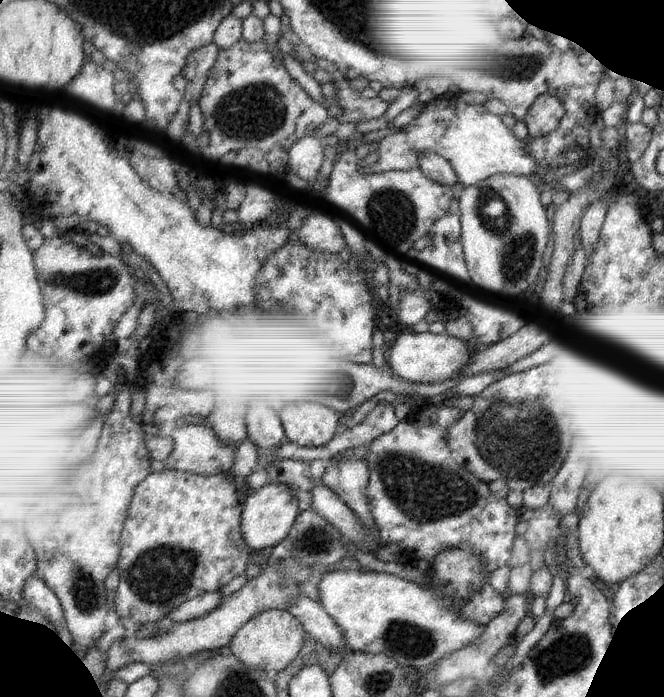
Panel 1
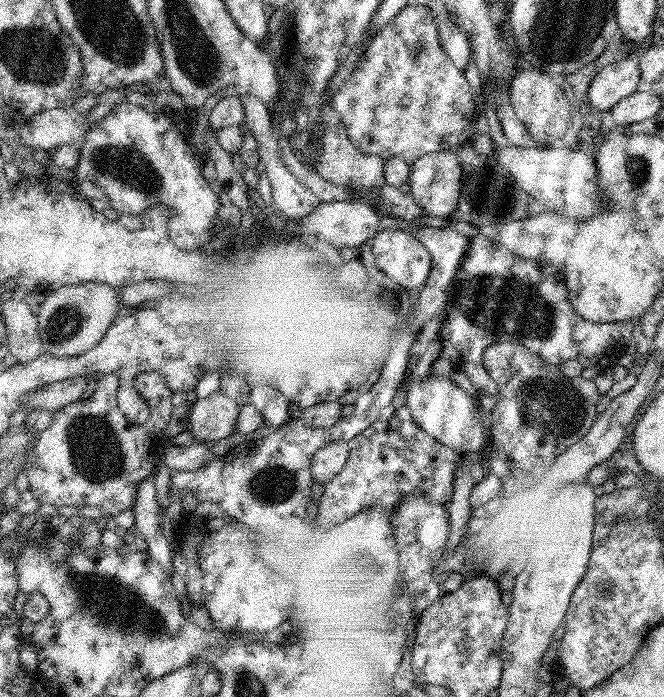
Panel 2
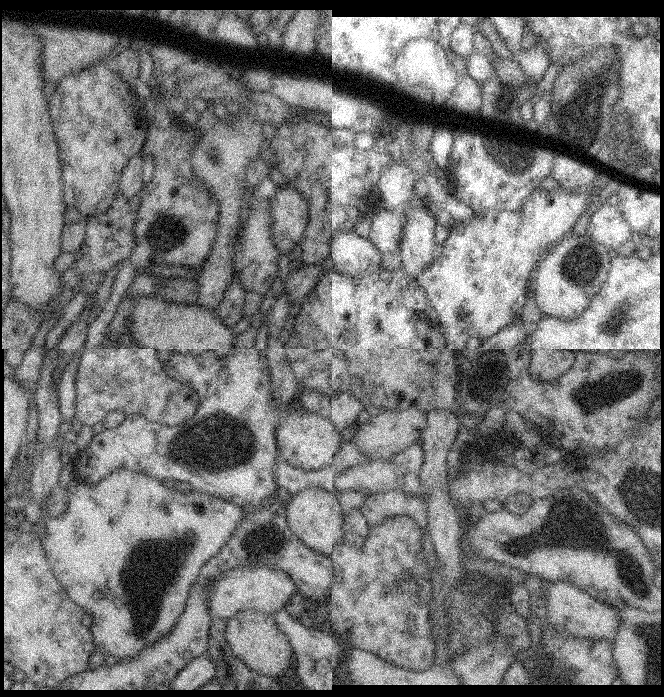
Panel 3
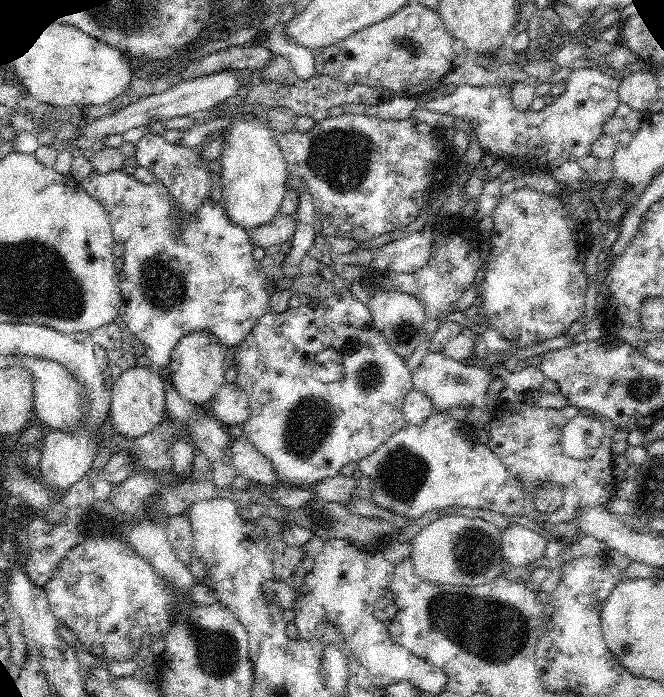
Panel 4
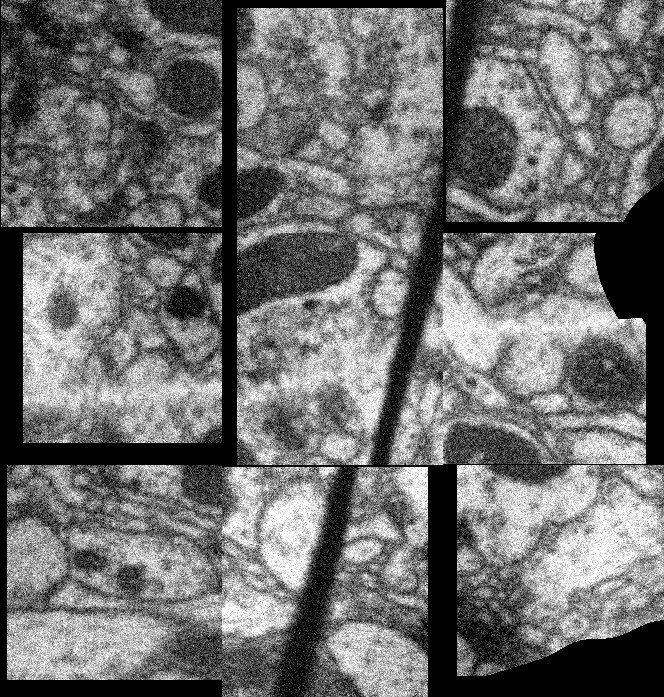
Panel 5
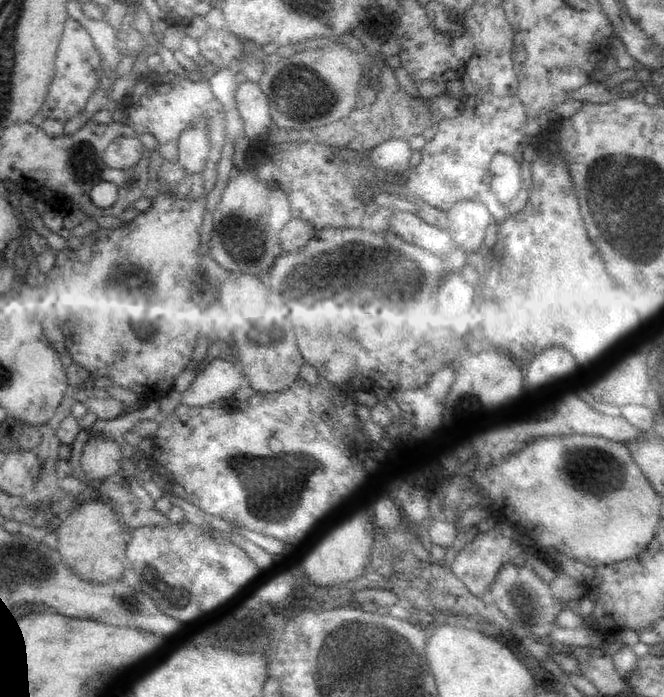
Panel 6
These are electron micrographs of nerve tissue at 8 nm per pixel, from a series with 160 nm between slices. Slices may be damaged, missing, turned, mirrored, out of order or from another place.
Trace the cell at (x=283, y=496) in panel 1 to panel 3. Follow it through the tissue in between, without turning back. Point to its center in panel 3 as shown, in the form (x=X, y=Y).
(x=320, y=520)

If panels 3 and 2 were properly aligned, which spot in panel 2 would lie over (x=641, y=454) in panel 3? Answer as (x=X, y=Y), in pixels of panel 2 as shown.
(x=116, y=91)

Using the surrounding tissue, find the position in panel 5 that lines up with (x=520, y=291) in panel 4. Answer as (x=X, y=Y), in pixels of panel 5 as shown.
(x=67, y=294)

